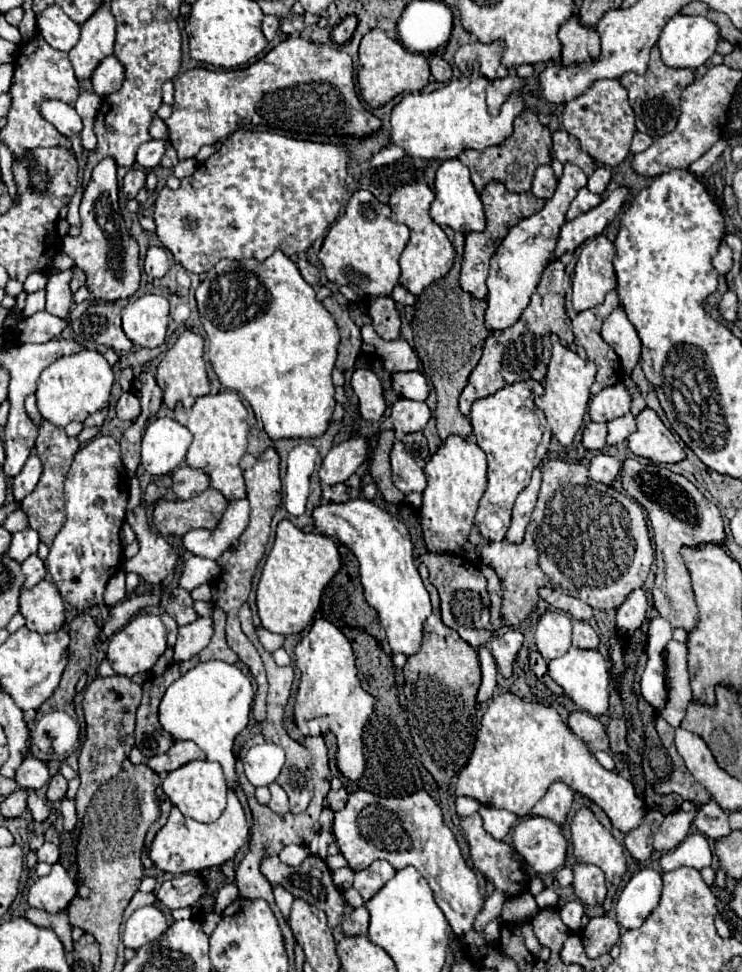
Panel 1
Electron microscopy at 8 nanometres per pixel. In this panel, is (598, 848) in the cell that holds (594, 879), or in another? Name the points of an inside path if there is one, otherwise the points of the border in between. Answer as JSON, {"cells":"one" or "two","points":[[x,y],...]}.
{"cells":"two","points":[[576,862],[594,864],[599,866],[604,872],[607,895],[603,905]]}

